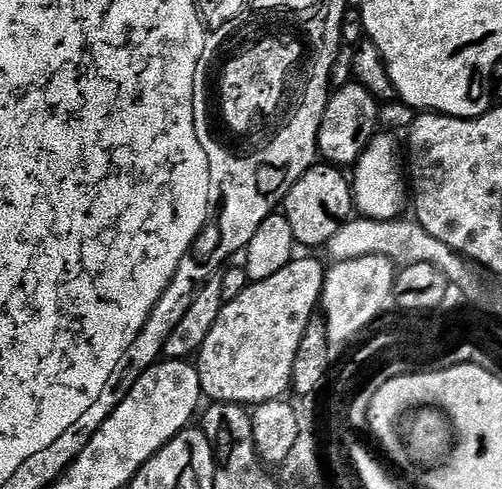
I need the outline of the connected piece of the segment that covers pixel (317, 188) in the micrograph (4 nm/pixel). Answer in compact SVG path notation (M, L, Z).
M315 165L310 172L302 178L298 184L290 190L290 194L284 200L284 214L290 220L292 229L294 230L295 240L299 244L302 243L306 247L318 247L329 243L332 237L336 237L336 233L342 228L343 223L350 222L354 211L354 191L350 188L350 183L341 175L339 168L334 165Z

